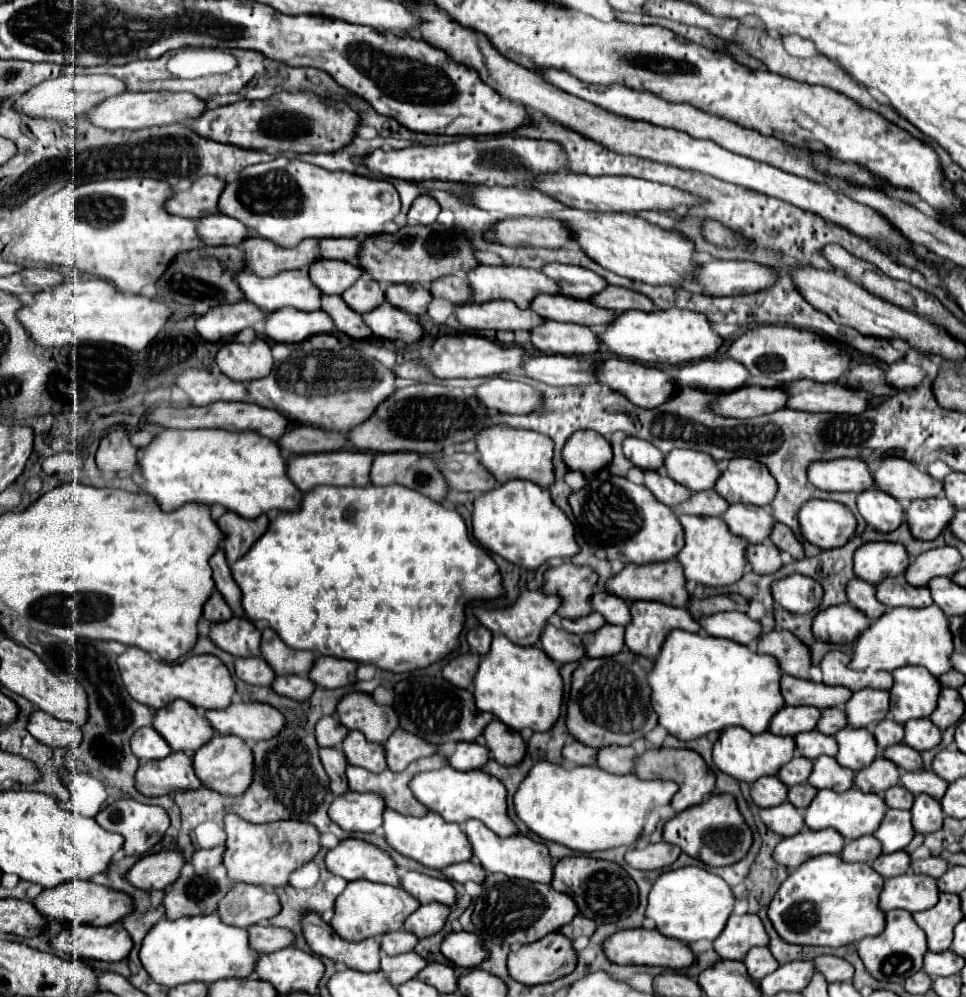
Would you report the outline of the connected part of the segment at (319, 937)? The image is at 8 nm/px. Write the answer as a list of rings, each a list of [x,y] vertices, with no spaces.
[[[317,913],[305,915],[303,933],[313,953],[345,963],[347,967],[361,973],[379,971],[381,947],[377,939],[365,939],[361,943],[345,941],[331,929],[331,925],[321,921]]]

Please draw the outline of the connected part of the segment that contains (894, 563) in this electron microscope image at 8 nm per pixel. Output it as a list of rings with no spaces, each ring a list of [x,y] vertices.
[[[865,543],[863,547],[859,547],[859,551],[855,553],[855,575],[871,585],[881,583],[887,577],[897,577],[905,571],[905,567],[909,567],[909,553],[905,549],[905,545],[901,543]]]

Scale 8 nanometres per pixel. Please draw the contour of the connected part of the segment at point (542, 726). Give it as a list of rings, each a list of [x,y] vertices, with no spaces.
[[[495,635],[491,651],[483,655],[473,681],[475,703],[481,711],[495,713],[507,727],[521,731],[549,731],[561,715],[563,679],[559,667],[539,647],[519,647],[505,635]]]

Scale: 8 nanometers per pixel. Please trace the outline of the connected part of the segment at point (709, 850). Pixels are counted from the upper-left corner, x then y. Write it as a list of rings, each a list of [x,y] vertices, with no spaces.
[[[721,793],[711,795],[703,803],[693,805],[687,811],[681,811],[673,819],[669,819],[663,827],[663,841],[681,847],[683,853],[701,859],[709,867],[723,867],[741,861],[749,853],[753,845],[753,831],[739,813],[733,795]]]

